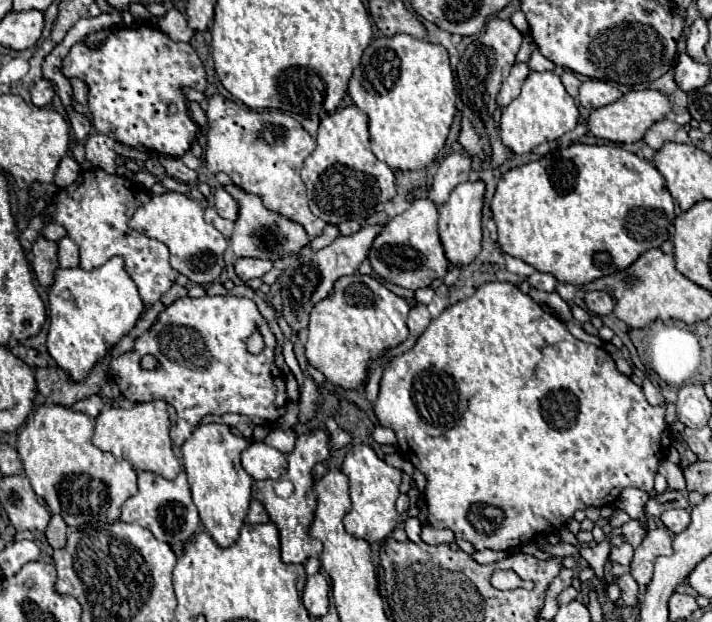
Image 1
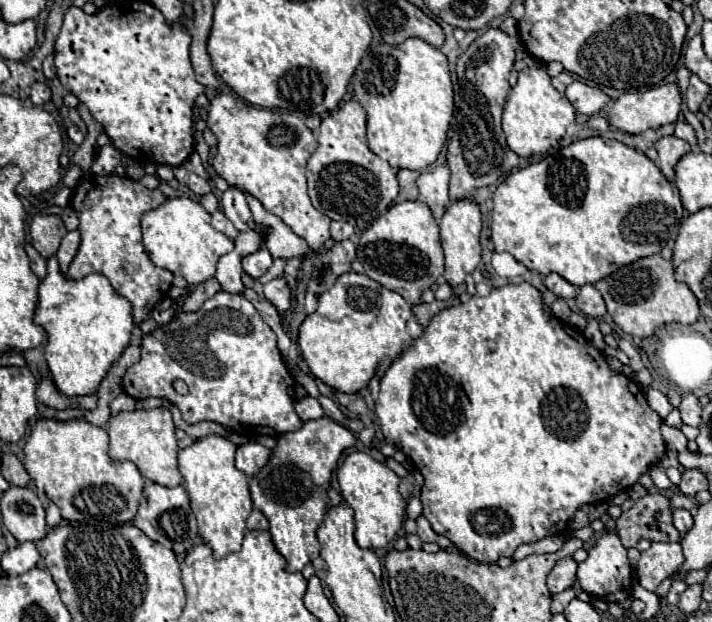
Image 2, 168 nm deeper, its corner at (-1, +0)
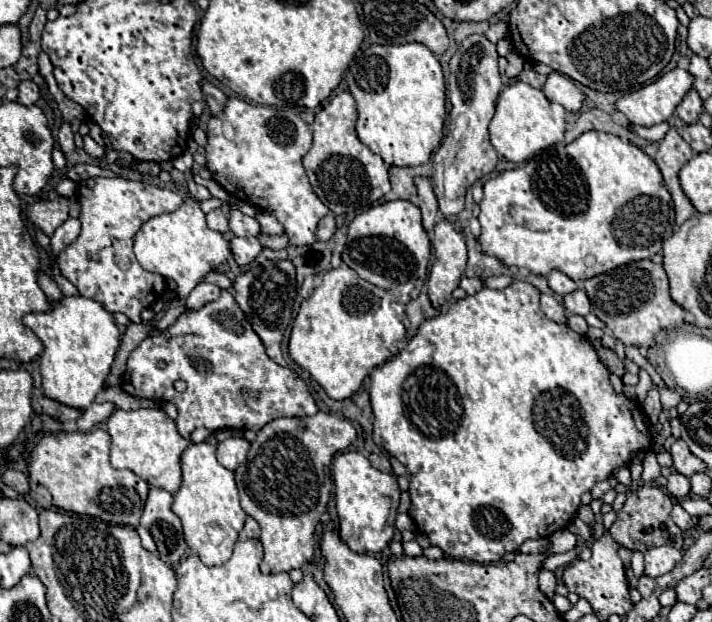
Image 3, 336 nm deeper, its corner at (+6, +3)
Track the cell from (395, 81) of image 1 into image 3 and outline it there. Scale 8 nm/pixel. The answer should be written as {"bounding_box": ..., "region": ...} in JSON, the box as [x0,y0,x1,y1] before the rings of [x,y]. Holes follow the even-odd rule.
{"bounding_box":[345,42,447,166],"region":[[[417,42],[395,44],[395,46],[371,44],[367,50],[361,50],[355,56],[355,60],[351,62],[345,74],[345,80],[359,110],[359,120],[357,120],[359,140],[371,152],[379,154],[387,166],[419,166],[431,158],[433,150],[439,146],[443,138],[447,106],[445,106],[445,78],[441,64],[425,44],[417,44]]]}

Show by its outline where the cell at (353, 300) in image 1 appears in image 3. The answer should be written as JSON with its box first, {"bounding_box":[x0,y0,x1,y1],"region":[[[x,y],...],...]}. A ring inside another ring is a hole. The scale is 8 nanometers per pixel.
{"bounding_box":[288,264,405,400],"region":[[[341,264],[339,268],[325,272],[321,286],[317,286],[313,294],[301,304],[299,314],[291,328],[291,340],[288,344],[289,356],[293,358],[293,362],[305,368],[315,382],[319,382],[319,386],[329,394],[329,398],[343,400],[359,390],[365,376],[375,366],[383,364],[387,358],[399,352],[397,344],[405,338],[403,318],[405,318],[403,304],[393,294],[385,292],[379,286],[369,284],[355,270]]]}

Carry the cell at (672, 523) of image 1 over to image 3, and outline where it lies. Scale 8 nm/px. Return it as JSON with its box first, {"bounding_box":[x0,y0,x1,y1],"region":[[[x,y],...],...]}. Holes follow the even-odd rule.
{"bounding_box":[671,504,693,530],"region":[[[679,504],[673,506],[673,510],[671,510],[671,518],[673,518],[673,522],[675,522],[681,530],[689,530],[689,528],[693,528],[693,520],[691,520],[691,516],[689,516]]]}

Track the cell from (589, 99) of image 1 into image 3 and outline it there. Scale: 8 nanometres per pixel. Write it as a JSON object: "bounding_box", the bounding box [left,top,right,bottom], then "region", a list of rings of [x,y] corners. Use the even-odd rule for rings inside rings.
{"bounding_box":[543,72,585,112],"region":[[[559,72],[549,74],[549,80],[543,86],[543,92],[551,102],[565,106],[569,112],[579,112],[585,102],[585,94],[577,88],[577,84]]]}

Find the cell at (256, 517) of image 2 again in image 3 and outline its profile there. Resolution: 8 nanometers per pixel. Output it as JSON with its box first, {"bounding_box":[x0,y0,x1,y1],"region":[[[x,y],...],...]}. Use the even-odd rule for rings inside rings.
{"bounding_box":[239,516,259,540],"region":[[[247,516],[247,520],[245,520],[245,526],[243,526],[243,530],[239,532],[239,538],[241,540],[247,540],[247,538],[259,538],[259,524],[257,524],[257,520],[253,520],[251,516]]]}

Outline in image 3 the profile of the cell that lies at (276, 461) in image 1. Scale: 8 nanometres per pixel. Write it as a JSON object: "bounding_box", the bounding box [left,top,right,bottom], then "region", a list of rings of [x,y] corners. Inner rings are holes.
{"bounding_box":[217,436,249,470],"region":[[[241,436],[225,438],[217,444],[217,460],[227,470],[237,470],[245,462],[247,450],[249,450],[249,442],[245,438]]]}

